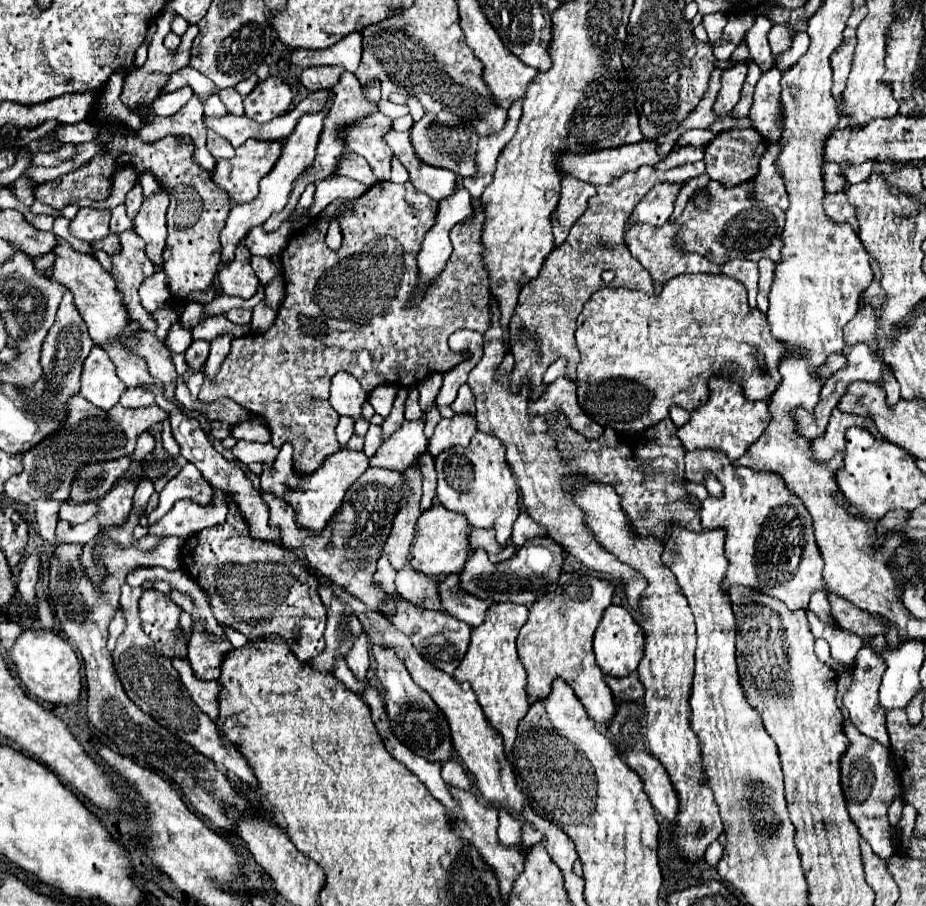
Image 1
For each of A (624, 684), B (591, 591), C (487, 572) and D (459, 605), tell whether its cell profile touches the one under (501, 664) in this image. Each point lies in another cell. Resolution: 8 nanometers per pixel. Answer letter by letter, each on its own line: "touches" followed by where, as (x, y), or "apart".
A: apart
B: touches (518, 655)
C: touches (512, 602)
D: touches (483, 618)

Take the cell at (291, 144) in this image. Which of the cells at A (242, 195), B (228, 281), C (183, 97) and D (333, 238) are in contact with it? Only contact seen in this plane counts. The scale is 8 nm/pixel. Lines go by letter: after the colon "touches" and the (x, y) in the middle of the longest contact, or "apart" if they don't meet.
A: touches (262, 177)
B: touches (233, 254)
C: apart
D: apart

